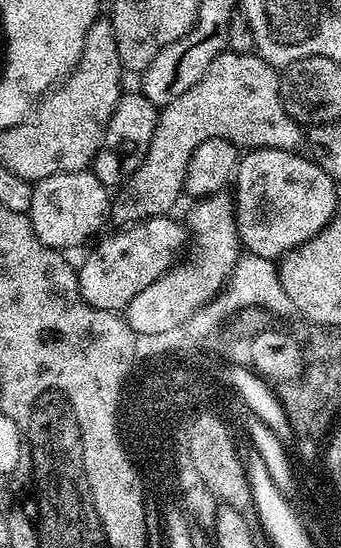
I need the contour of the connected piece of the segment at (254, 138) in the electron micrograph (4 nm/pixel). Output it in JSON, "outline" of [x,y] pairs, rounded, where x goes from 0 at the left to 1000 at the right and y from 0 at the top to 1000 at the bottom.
{"outline":[[[680,93],[648,95],[628,108],[622,120],[528,179],[472,192],[463,206],[463,228],[446,245],[446,266],[434,266],[434,281],[422,296],[370,323],[367,336],[343,345],[328,365],[328,394],[346,405],[372,411],[402,409],[408,401],[428,401],[437,394],[481,394],[501,385],[499,378],[531,359],[540,350],[540,318],[551,310],[551,288],[563,288],[563,274],[587,266],[587,259],[610,259],[610,252],[657,252],[680,259],[704,274],[739,270],[806,270],[809,274],[845,274],[859,277],[883,272],[891,263],[891,234],[874,226],[833,201],[833,186],[821,179],[821,131],[806,119],[748,99],[686,97]]]}

